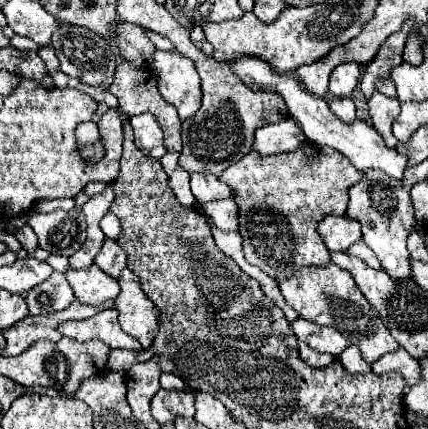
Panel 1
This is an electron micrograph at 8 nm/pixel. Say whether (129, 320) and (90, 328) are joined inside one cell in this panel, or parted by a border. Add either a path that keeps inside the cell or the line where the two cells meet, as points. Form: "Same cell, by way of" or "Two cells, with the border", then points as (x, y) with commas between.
Two cells, with the border (114, 306), (114, 309), (118, 311), (118, 321), (119, 326), (122, 328), (122, 331), (138, 339), (140, 345), (142, 346), (142, 350)

